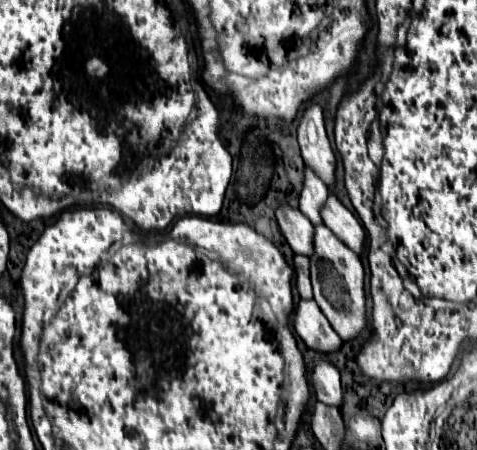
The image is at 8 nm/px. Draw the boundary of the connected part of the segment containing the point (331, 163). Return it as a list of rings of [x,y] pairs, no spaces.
[[[311,104],[301,116],[297,128],[297,140],[301,146],[305,166],[313,168],[313,172],[317,172],[321,180],[325,180],[329,194],[335,194],[335,168],[337,168],[335,152],[329,144],[319,104]]]

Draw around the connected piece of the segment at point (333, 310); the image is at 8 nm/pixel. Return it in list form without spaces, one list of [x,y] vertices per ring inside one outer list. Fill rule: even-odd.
[[[315,226],[315,254],[311,256],[311,284],[315,292],[315,302],[343,342],[355,340],[369,324],[363,282],[365,270],[359,256],[355,256],[353,250],[341,244],[341,240],[327,226]]]

